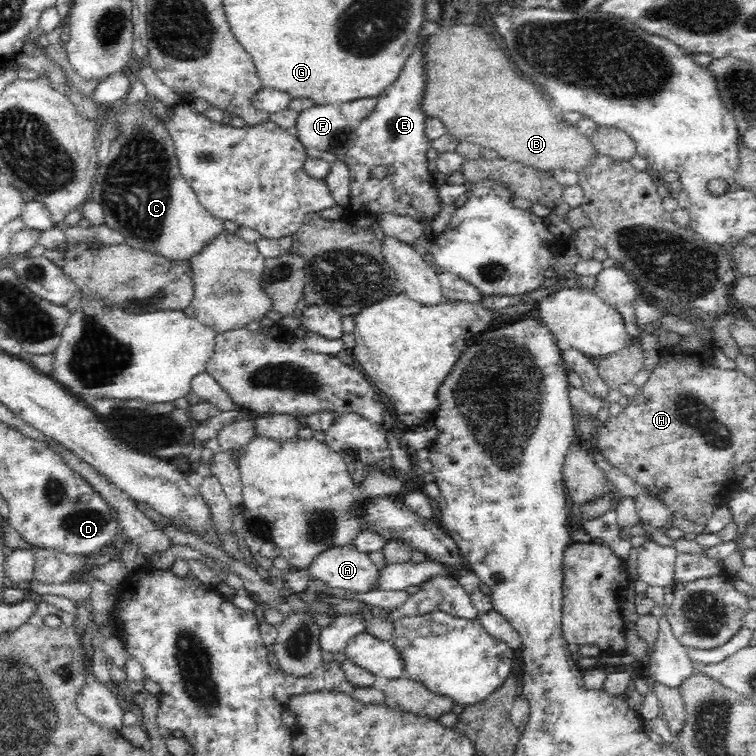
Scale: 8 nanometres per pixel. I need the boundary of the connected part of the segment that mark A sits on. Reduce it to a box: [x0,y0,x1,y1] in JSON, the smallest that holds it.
[309,546,381,594]

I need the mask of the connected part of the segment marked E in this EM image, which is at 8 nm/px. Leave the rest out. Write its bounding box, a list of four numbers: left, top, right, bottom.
[342,30,444,225]

